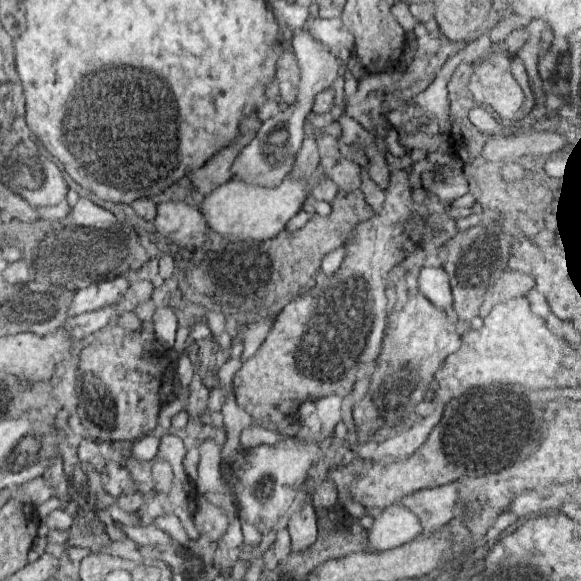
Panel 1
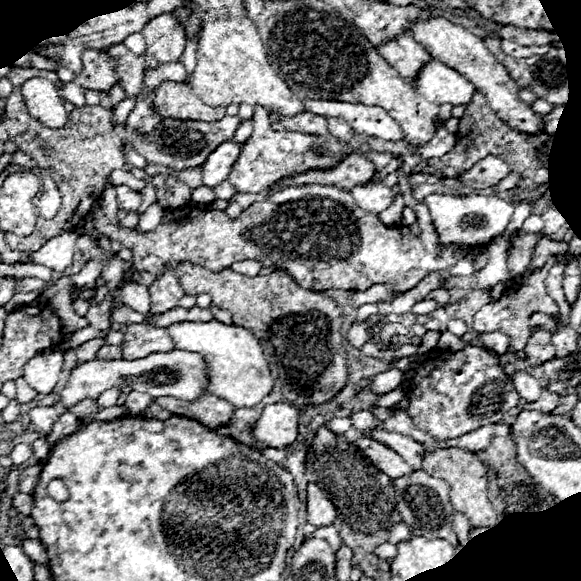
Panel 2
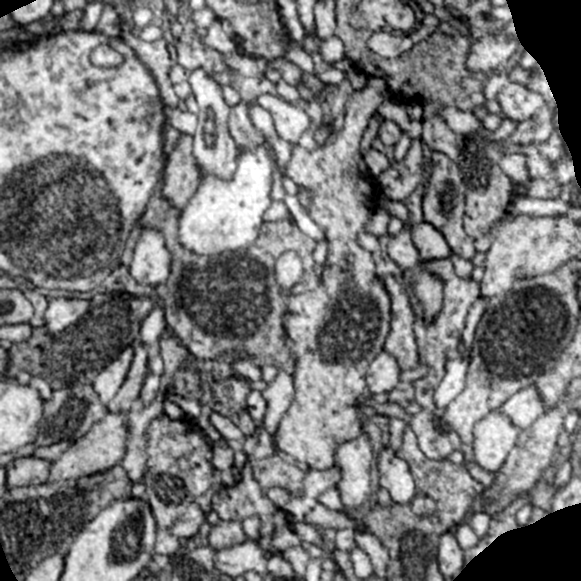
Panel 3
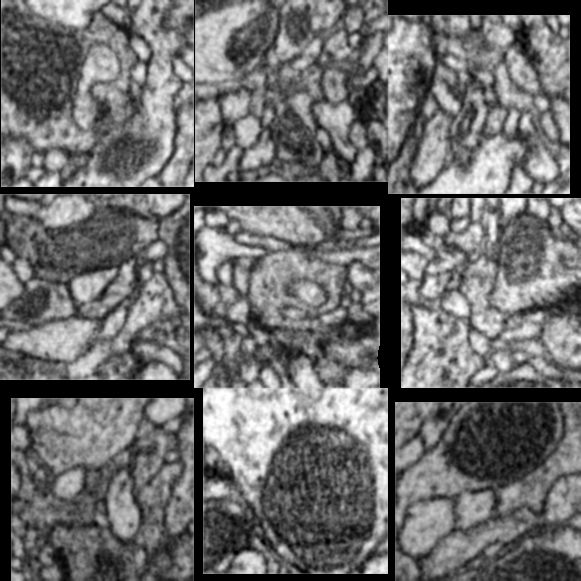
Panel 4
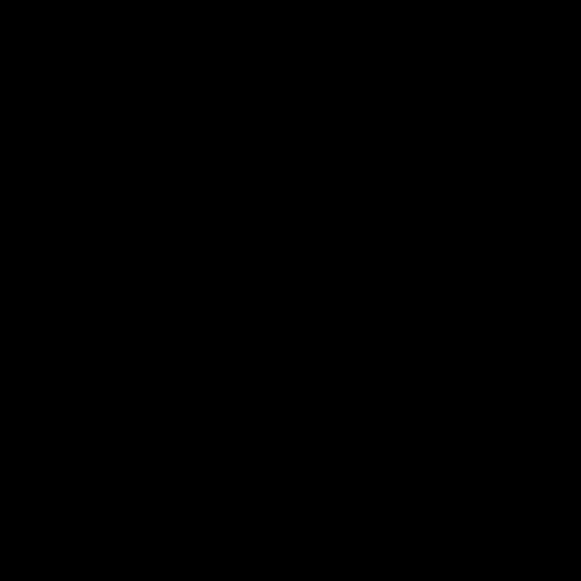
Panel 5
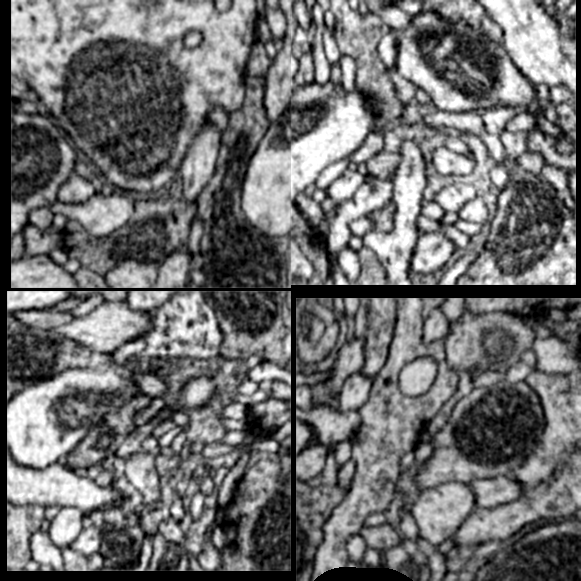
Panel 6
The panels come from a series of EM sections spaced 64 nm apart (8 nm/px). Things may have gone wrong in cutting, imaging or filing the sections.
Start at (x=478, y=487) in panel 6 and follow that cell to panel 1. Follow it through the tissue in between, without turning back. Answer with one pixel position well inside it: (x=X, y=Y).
(x=434, y=507)

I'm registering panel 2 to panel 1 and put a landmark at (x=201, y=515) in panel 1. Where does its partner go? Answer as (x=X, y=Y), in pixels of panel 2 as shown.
(x=531, y=263)

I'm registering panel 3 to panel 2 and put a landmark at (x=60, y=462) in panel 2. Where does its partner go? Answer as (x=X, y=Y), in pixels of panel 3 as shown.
(x=129, y=55)

